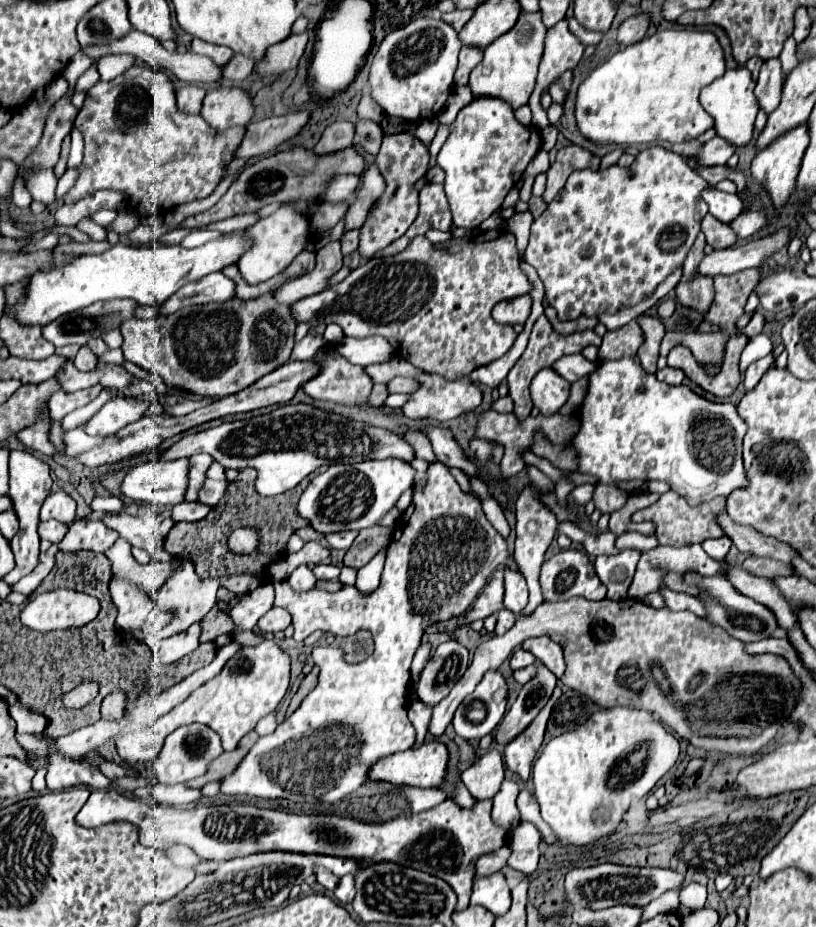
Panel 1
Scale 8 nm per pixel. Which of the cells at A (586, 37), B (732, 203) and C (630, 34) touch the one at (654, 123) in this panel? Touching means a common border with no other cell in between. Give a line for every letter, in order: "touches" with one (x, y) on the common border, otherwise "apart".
A: apart
B: apart
C: touches (633, 43)

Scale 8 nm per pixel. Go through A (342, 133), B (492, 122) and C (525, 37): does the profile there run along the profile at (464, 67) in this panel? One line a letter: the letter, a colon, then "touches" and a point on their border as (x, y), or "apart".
A: apart
B: apart
C: touches (475, 66)

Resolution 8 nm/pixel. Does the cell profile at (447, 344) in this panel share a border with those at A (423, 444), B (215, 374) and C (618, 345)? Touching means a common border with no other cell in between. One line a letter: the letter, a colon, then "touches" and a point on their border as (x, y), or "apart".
A: apart
B: touches (293, 314)
C: apart

